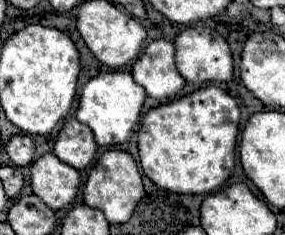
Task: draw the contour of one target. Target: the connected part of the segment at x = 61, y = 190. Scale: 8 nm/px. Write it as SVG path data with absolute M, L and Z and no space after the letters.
M46 153L32 165L32 191L52 211L66 209L78 195L80 173L62 163L54 153Z

